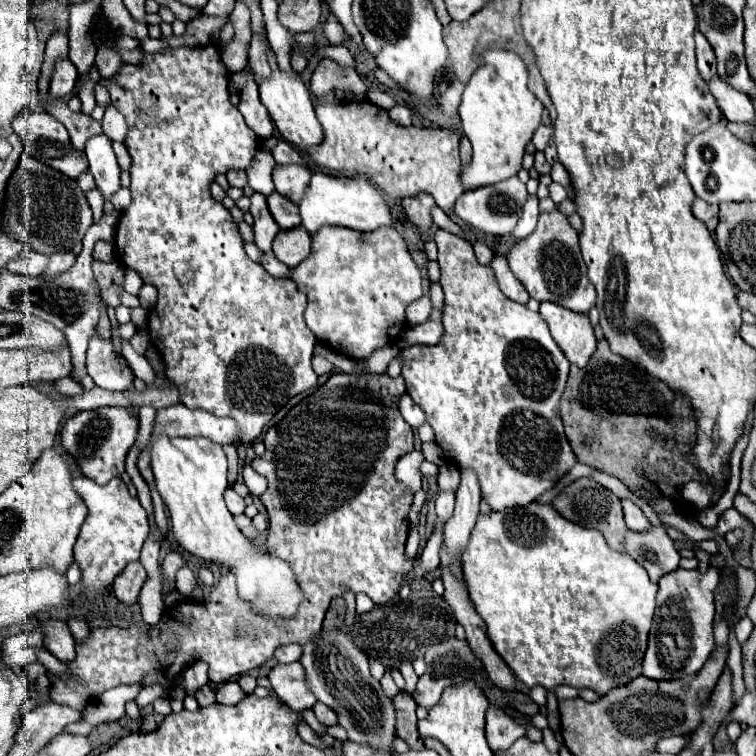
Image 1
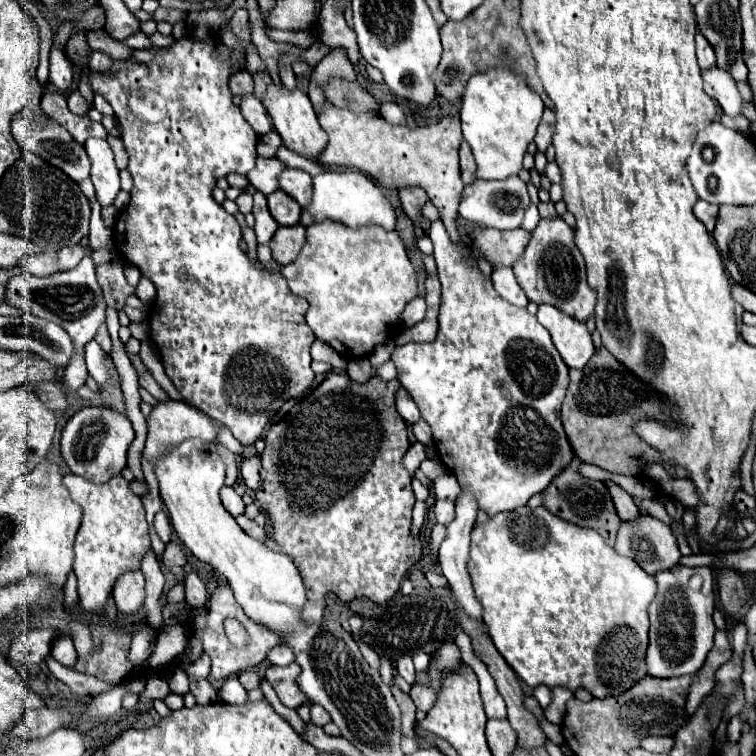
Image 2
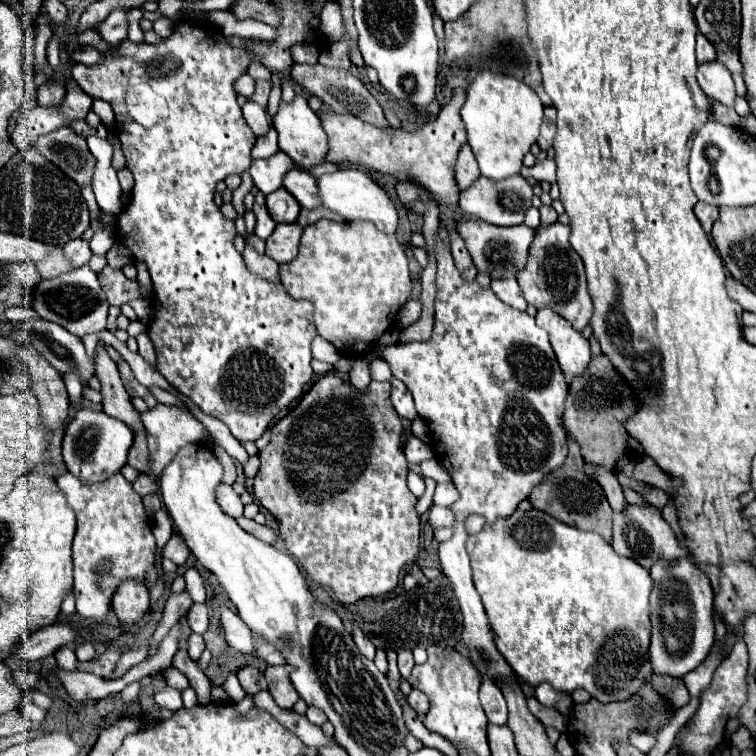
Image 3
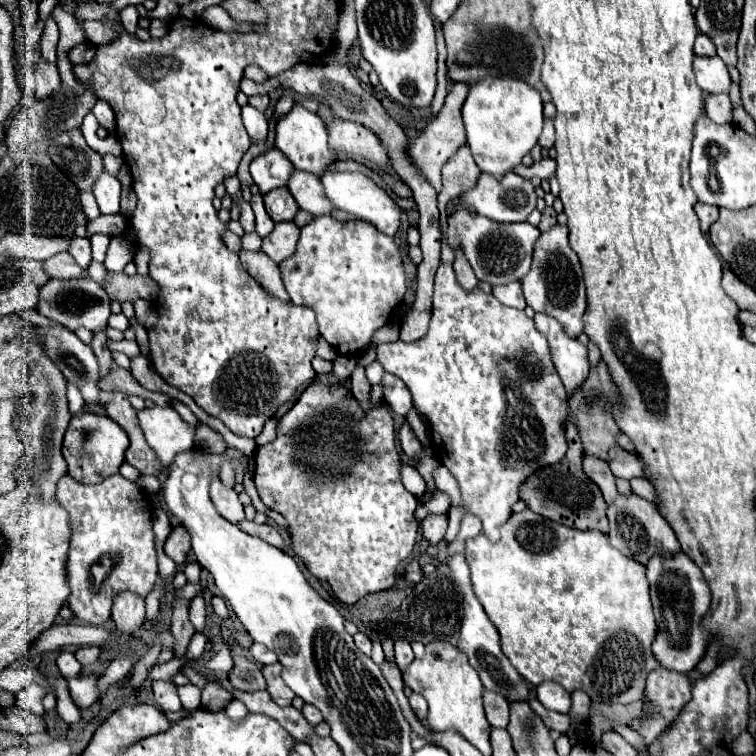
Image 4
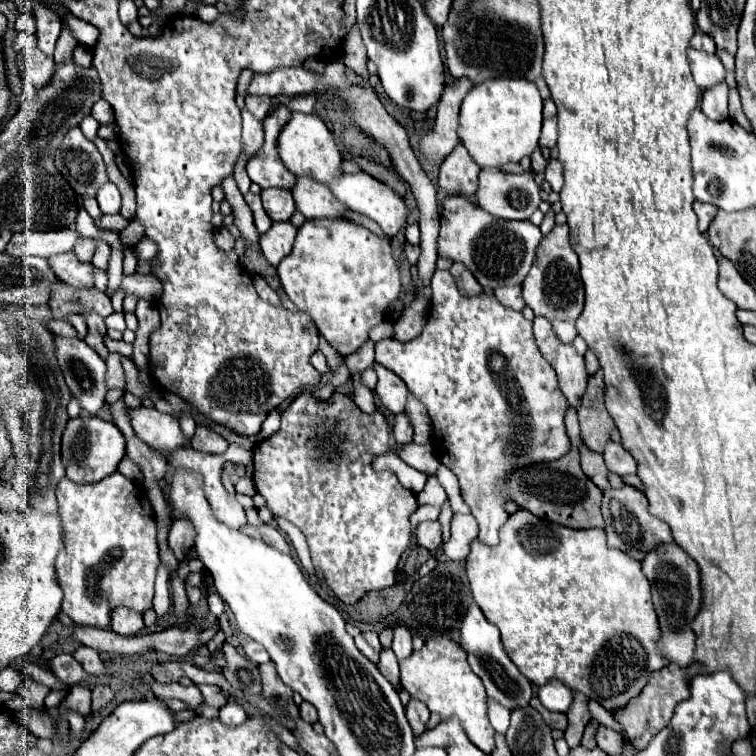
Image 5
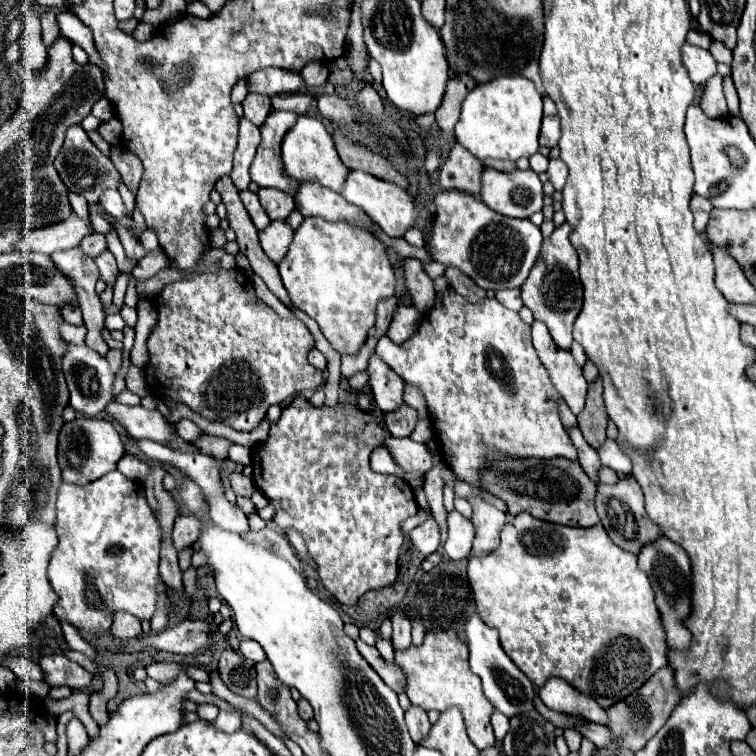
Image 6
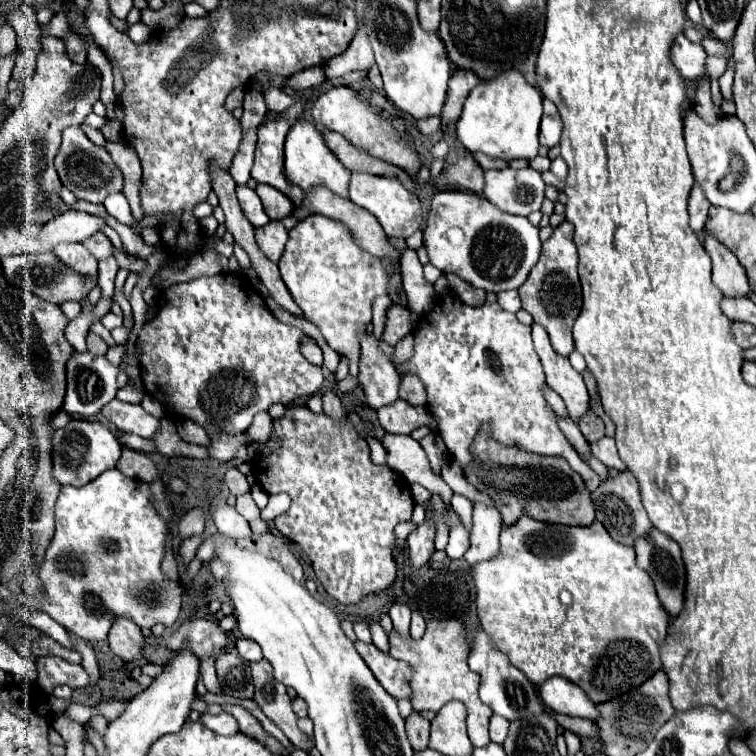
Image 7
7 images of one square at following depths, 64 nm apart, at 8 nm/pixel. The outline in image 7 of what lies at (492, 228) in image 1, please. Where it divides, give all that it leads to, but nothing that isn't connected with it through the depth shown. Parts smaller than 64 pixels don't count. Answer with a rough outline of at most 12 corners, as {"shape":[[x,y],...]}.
{"shape":[[486,170],[484,198],[516,216],[540,210],[540,172]]}

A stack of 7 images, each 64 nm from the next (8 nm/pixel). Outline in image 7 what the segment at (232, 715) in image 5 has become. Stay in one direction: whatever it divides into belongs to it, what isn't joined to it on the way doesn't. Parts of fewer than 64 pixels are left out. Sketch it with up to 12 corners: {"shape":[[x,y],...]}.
{"shape":[[226,712],[218,716],[204,716],[210,730],[218,734],[236,734],[238,722]]}

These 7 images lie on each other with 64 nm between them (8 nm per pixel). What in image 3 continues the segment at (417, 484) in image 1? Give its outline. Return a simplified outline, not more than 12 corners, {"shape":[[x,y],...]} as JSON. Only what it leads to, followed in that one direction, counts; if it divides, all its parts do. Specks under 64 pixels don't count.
{"shape":[[410,436],[404,444],[408,464],[434,456],[428,444]]}

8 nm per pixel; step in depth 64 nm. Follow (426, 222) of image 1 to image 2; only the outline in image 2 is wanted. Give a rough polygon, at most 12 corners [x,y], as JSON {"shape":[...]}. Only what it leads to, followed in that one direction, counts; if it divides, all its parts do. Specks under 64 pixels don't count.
{"shape":[[420,188],[400,190],[400,202],[412,222],[422,222],[422,206],[430,202]]}

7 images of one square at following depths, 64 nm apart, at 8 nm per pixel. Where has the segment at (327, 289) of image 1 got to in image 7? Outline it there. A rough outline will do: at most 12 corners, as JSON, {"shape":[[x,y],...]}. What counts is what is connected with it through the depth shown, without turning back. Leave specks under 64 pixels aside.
{"shape":[[312,214],[278,268],[306,320],[358,368],[388,294],[382,260]]}

